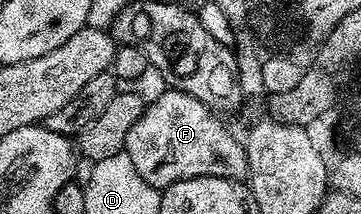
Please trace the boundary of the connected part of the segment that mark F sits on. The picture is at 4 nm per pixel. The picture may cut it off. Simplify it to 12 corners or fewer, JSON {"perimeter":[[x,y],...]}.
{"perimeter":[[171,87],[145,104],[122,151],[161,191],[247,178],[243,144]]}

